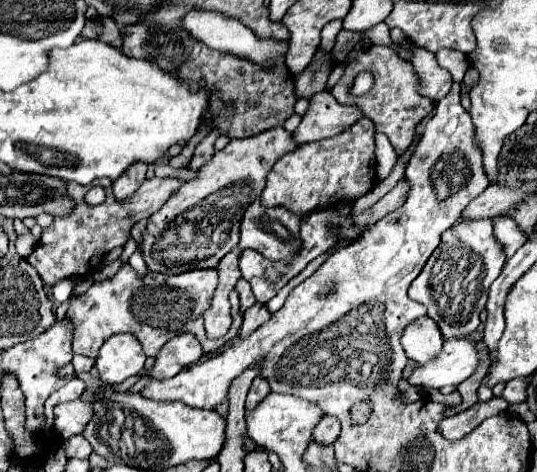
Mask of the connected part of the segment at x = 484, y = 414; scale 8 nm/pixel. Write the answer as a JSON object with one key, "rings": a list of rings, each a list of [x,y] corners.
{"rings":[[[494,397],[488,403],[476,403],[470,409],[462,411],[454,417],[442,419],[438,425],[438,433],[446,439],[456,441],[456,439],[468,435],[472,429],[476,429],[484,419],[498,415],[498,413],[504,413],[506,409],[508,409],[508,403],[502,397]]]}

